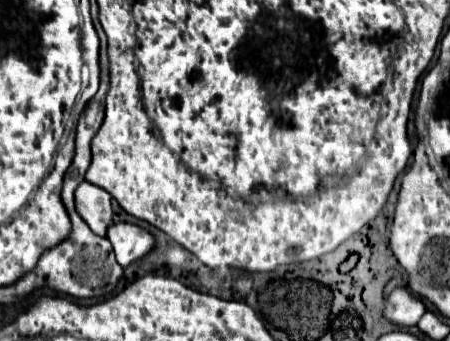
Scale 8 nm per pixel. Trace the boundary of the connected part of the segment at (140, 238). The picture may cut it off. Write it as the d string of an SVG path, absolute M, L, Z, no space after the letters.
M129 222L111 224L111 230L107 232L107 238L113 244L117 262L127 268L135 260L145 258L155 248L155 236L147 232L145 228Z

